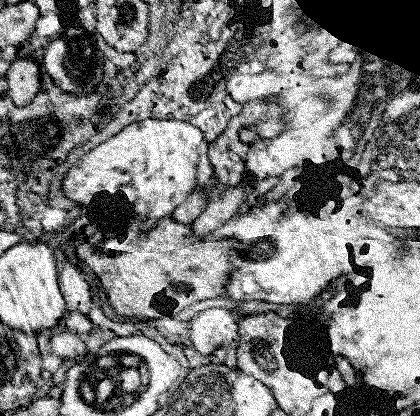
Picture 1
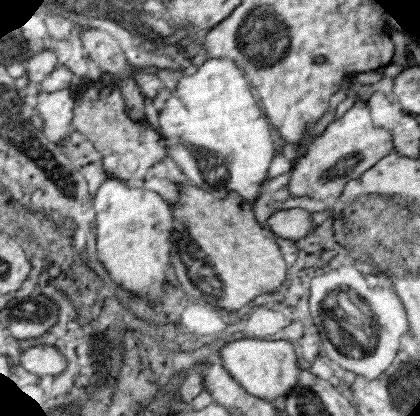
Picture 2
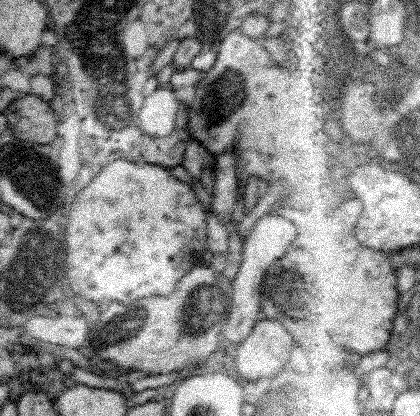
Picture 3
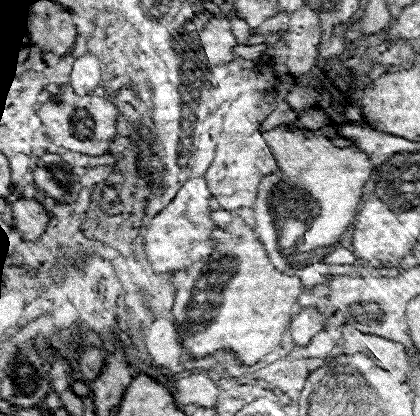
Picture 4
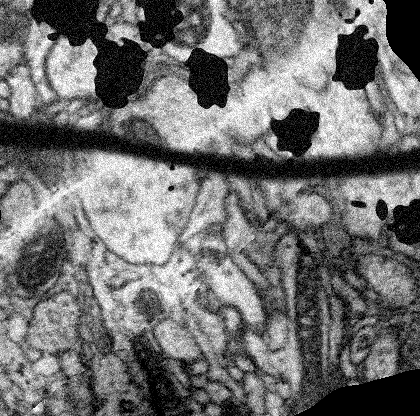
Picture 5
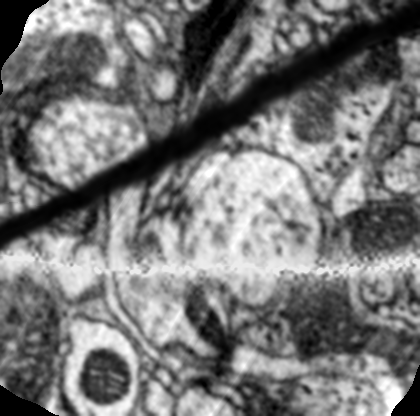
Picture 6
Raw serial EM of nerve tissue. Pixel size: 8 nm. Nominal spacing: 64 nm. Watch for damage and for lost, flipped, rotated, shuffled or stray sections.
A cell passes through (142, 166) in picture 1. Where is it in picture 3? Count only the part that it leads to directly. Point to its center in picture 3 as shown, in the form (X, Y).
(134, 231)

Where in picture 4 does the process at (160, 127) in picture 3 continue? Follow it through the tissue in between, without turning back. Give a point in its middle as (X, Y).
(218, 43)

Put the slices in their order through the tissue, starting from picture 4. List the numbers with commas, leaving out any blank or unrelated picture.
4, 2, 1, 5, 6, 3

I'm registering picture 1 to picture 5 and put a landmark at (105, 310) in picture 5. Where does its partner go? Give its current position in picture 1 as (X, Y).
(161, 58)

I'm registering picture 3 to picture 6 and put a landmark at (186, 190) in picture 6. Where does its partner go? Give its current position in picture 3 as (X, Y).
(199, 233)

